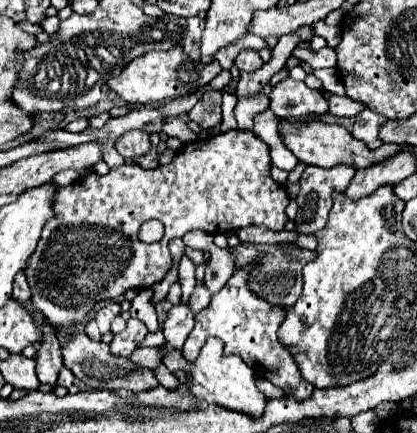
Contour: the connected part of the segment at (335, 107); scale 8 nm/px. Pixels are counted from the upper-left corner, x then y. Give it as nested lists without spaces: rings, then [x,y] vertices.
[[[324,91],[324,99],[328,101],[330,105],[330,113],[334,117],[354,117],[354,113],[360,111],[360,107],[364,107],[364,103],[360,101],[354,101],[350,97],[340,97],[340,95],[334,95],[334,93],[328,93]]]

